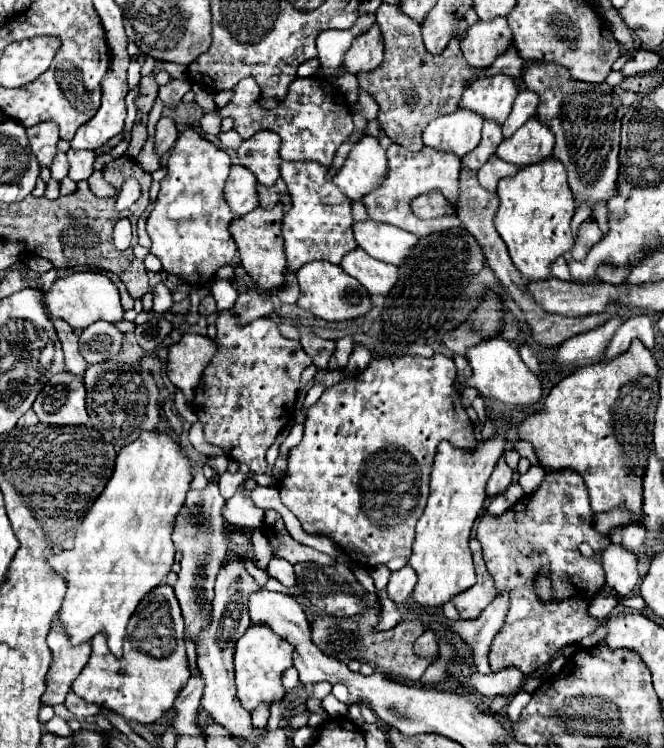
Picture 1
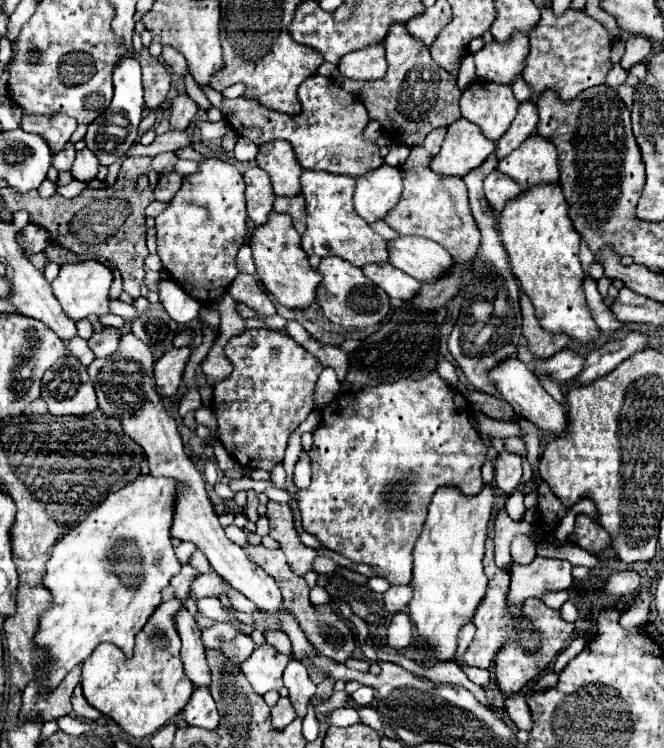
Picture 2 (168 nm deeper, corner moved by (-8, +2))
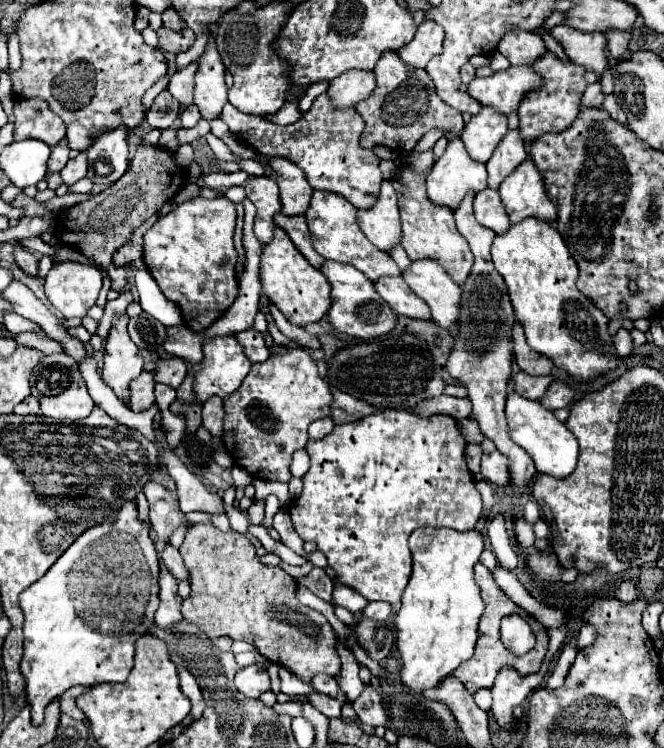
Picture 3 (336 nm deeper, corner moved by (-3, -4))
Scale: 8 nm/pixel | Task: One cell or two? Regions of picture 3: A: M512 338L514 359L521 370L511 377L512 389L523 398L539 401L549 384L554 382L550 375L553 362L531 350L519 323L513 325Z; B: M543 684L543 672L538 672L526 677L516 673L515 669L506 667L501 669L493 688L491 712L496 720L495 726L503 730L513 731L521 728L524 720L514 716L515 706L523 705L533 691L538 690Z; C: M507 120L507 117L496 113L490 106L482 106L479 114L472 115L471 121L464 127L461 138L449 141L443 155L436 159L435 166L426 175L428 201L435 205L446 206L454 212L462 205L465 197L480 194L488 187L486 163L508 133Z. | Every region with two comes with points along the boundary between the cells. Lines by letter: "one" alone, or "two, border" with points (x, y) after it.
A: two, border (521, 371), (531, 376), (550, 375)
B: one
C: two, border (460, 138), (466, 153), (473, 160), (485, 165)

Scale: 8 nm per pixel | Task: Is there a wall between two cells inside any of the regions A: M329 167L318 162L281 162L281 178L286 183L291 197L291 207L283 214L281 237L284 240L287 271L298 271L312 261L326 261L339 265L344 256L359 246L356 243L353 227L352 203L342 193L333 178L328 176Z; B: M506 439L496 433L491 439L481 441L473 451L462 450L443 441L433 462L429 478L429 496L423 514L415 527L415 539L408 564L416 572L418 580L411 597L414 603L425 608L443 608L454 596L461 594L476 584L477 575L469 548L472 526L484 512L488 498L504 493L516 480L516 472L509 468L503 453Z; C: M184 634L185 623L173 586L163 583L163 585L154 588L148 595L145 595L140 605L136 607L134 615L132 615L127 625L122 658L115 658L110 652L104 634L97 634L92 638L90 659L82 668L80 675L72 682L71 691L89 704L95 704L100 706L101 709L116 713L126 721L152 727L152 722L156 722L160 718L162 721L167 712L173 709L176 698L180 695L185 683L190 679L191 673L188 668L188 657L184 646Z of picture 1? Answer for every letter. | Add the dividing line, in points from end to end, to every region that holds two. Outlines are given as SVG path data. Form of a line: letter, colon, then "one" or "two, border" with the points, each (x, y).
A: one
B: two, border (502, 456), (497, 460), (485, 485), (488, 497)
C: one

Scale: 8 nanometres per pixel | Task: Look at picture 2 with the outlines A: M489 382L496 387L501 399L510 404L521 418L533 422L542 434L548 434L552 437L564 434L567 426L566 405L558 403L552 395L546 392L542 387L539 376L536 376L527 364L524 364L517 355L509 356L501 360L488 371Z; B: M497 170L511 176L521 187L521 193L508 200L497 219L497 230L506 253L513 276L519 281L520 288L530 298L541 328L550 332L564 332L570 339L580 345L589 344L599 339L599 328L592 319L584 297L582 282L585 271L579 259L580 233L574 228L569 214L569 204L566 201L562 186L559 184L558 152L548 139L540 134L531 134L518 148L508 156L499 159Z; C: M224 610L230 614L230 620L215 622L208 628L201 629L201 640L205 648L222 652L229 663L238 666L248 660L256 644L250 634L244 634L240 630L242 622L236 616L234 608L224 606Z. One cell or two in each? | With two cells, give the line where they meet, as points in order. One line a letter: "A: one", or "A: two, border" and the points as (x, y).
A: one
B: two, border (558, 181), (535, 183), (521, 191)
C: one

